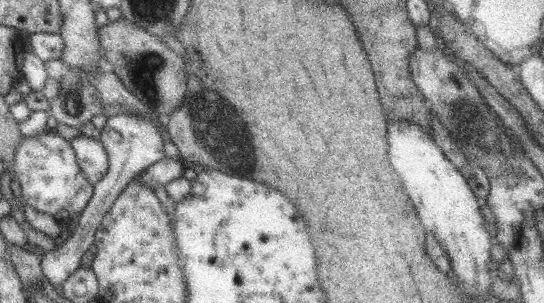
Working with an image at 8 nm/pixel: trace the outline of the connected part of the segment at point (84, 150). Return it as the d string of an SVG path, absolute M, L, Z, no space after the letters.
M76 136L69 140L75 150L76 160L85 179L95 185L108 170L108 153L100 140Z

